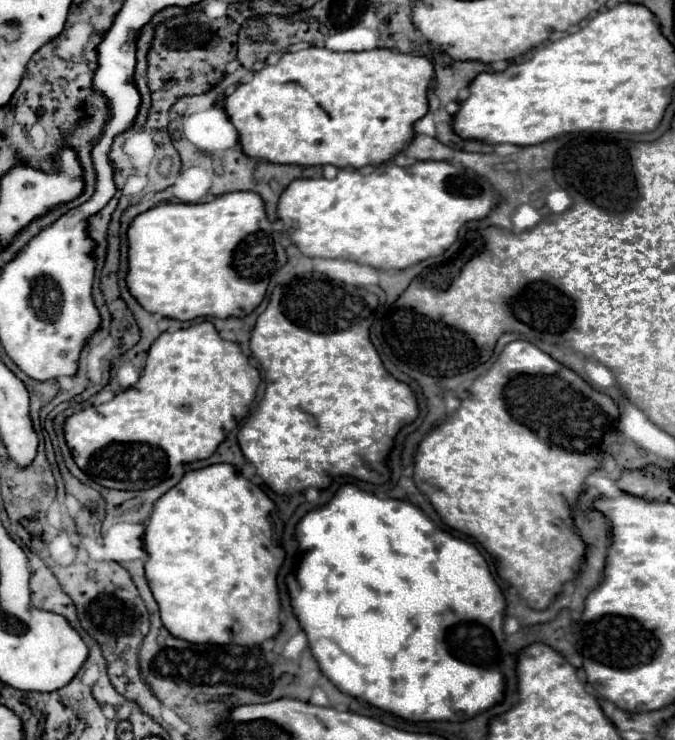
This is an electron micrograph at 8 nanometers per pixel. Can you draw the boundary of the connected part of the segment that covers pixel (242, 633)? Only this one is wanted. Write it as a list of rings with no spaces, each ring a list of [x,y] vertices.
[[[217,463],[185,473],[181,483],[155,503],[143,537],[145,551],[149,553],[145,573],[159,603],[163,625],[171,635],[189,643],[219,645],[239,645],[241,637],[243,641],[247,641],[245,637],[253,637],[253,647],[273,639],[281,631],[277,573],[285,561],[285,549],[277,539],[281,538],[283,529],[283,522],[269,495],[259,485],[245,479],[233,465]]]

